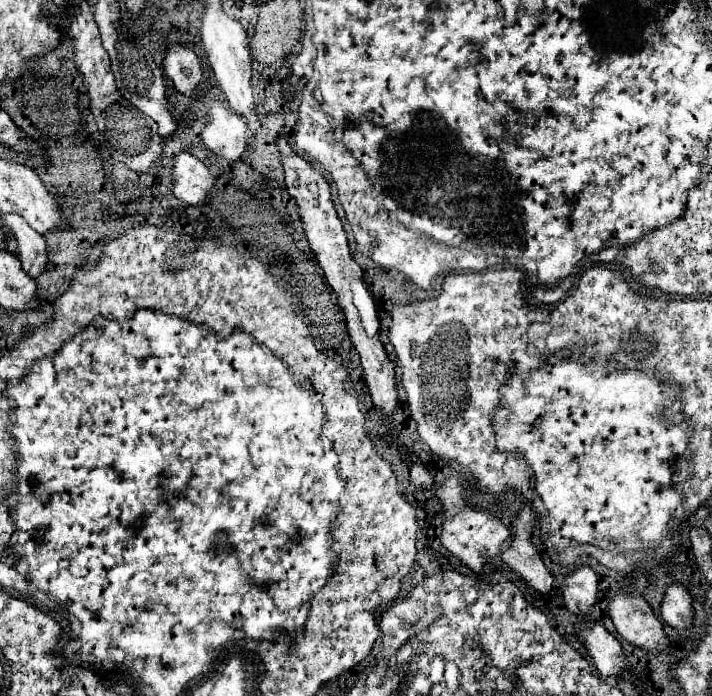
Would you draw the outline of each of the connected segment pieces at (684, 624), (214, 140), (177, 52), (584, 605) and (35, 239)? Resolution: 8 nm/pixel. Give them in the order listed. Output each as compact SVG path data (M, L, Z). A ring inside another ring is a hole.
M671 584L665 590L661 604L661 618L675 630L687 630L693 626L693 598L681 584Z
M213 100L207 110L207 126L201 134L203 144L229 162L243 160L247 124L219 100Z
M171 46L165 56L165 72L173 80L175 88L185 96L195 96L203 82L203 70L195 52L185 46Z
M583 566L567 576L563 598L569 612L573 612L575 616L585 618L597 604L597 594L599 594L599 580L591 568Z
M3 214L3 222L5 226L13 232L15 240L17 240L17 246L19 246L19 260L23 264L23 270L37 278L49 258L47 258L47 244L45 244L45 238L35 232L23 218L19 218L17 214Z

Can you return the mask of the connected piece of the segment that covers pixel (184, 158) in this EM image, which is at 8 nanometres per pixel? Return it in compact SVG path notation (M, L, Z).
M181 152L179 156L175 156L173 194L181 202L189 206L201 206L205 204L205 198L213 186L215 178L197 156L189 152Z

